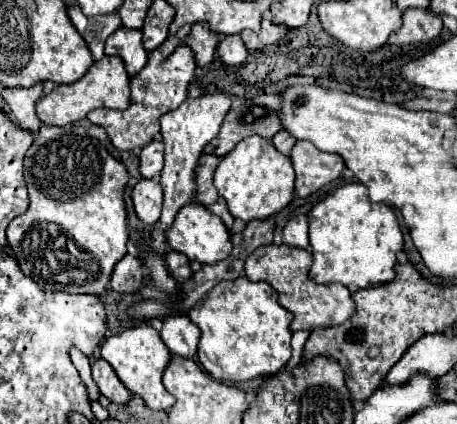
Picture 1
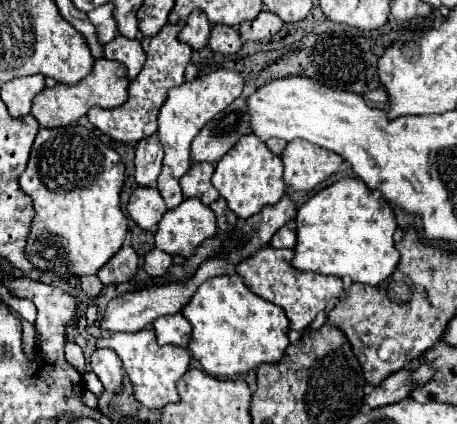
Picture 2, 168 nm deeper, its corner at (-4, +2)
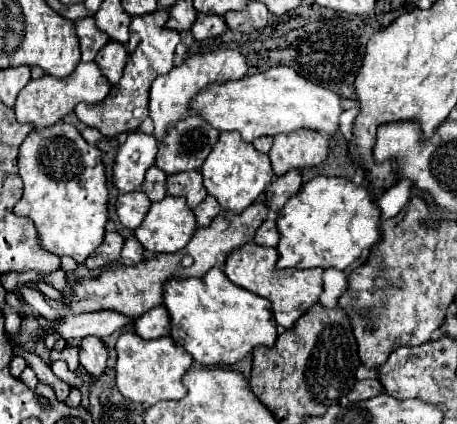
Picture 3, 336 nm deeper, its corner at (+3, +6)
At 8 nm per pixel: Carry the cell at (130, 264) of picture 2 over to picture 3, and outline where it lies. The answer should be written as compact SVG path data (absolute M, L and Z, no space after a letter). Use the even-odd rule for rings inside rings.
M55 123L41 131L31 131L19 149L17 169L23 181L23 197L13 211L35 223L45 251L59 257L69 255L77 263L85 263L87 259L87 269L99 269L119 261L125 239L119 233L105 235L109 191L103 153L95 145L89 145L73 125ZM59 163L63 163L61 173L57 171Z

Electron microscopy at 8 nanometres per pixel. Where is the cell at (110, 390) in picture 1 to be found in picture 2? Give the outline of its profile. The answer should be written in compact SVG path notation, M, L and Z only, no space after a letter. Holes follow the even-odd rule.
M96 349L90 357L90 367L106 391L116 393L122 387L122 361L112 349Z

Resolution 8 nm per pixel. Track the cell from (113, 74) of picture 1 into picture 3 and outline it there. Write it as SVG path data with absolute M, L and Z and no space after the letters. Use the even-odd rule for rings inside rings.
M95 61L79 63L75 73L67 79L59 79L53 75L43 75L41 79L31 79L19 91L19 97L15 101L15 115L17 115L19 123L31 123L33 127L43 129L43 127L49 127L49 125L61 121L81 101L101 103L109 95L109 91L111 91L111 83L107 81L107 77L103 75L103 71L99 69L99 65Z

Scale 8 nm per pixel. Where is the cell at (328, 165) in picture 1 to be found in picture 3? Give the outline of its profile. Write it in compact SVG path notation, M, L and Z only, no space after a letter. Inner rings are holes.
M291 133L277 135L269 151L269 159L277 177L285 175L291 169L305 169L323 163L329 155L329 139L321 133Z

